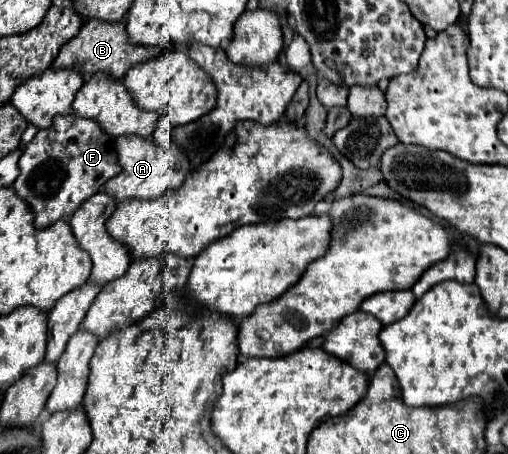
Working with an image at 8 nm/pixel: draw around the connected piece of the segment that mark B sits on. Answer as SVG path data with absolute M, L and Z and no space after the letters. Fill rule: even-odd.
M91 20L91 22L83 24L81 32L75 38L71 38L67 44L63 44L63 48L51 68L73 68L79 74L83 74L85 78L89 78L97 72L105 72L113 80L121 80L129 68L133 68L135 64L153 60L159 54L161 54L159 48L143 48L143 46L129 44L127 34L125 34L125 22L117 22L117 24L105 22L103 24L99 20Z

